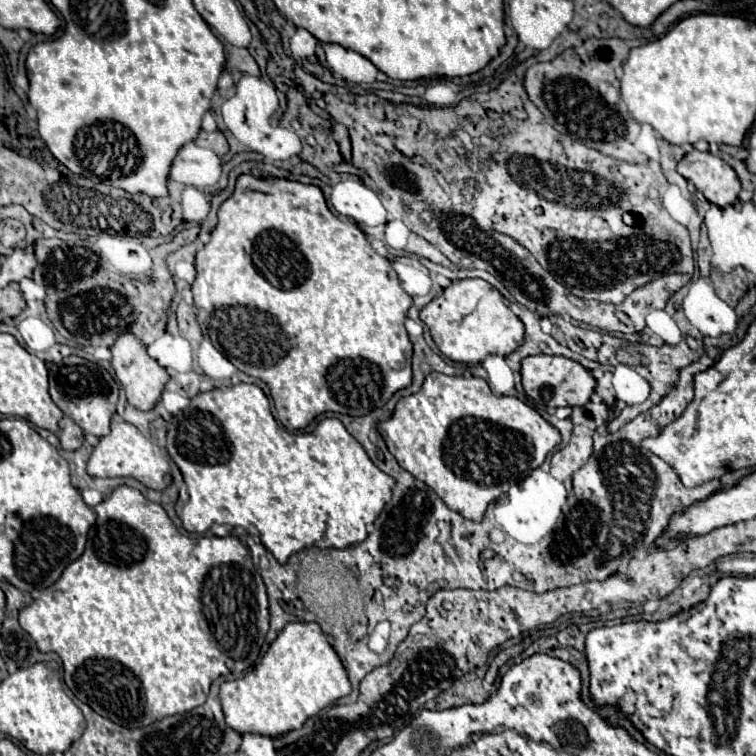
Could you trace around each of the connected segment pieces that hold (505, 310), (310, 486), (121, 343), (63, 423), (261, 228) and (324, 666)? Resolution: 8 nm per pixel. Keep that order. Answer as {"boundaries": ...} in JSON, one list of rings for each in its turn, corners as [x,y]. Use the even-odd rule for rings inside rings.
{"boundaries":[[[[463,279],[463,281],[453,281],[439,297],[435,297],[427,307],[421,309],[421,321],[429,327],[433,341],[437,343],[439,351],[449,357],[451,361],[459,363],[481,363],[487,355],[509,355],[513,353],[521,343],[523,343],[523,321],[503,303],[503,295],[489,285],[483,279]]],[[[247,383],[193,397],[189,407],[175,415],[175,425],[167,429],[167,451],[185,479],[186,488],[179,491],[176,504],[183,527],[189,533],[205,533],[213,523],[239,525],[247,533],[259,535],[281,565],[305,547],[347,549],[365,541],[367,525],[379,517],[395,485],[395,479],[373,465],[339,419],[323,419],[313,433],[285,433],[273,419],[265,393]]],[[[123,333],[123,335],[115,341],[115,345],[111,347],[111,351],[113,351],[113,361],[111,361],[111,365],[113,365],[115,373],[117,373],[117,379],[121,381],[123,389],[125,389],[127,401],[129,401],[133,407],[141,409],[141,411],[153,409],[155,403],[161,399],[161,393],[163,393],[163,389],[165,389],[165,383],[169,381],[167,371],[165,371],[155,359],[151,359],[151,357],[147,355],[145,347],[143,347],[143,345],[137,341],[137,337],[131,335],[131,333]]],[[[63,417],[59,421],[59,427],[61,427],[61,435],[59,435],[59,441],[61,441],[61,447],[65,451],[75,451],[81,447],[83,443],[83,431],[81,427],[71,419],[71,417]]],[[[241,175],[237,179],[233,195],[221,203],[219,207],[219,223],[211,233],[211,241],[197,253],[195,267],[197,277],[191,285],[193,289],[193,301],[199,325],[203,327],[205,335],[209,335],[211,343],[243,373],[261,379],[275,401],[277,419],[283,423],[287,431],[297,431],[307,427],[317,415],[325,411],[343,413],[343,415],[369,415],[373,409],[383,407],[393,393],[399,389],[405,389],[411,385],[411,357],[413,357],[413,345],[407,337],[407,331],[403,327],[403,321],[407,317],[407,311],[411,307],[411,297],[399,287],[399,277],[387,257],[381,257],[375,253],[375,249],[369,245],[365,233],[357,227],[355,221],[345,221],[333,215],[325,203],[325,197],[319,187],[315,185],[303,185],[297,181],[287,179],[257,179],[251,175]]],[[[289,623],[285,629],[277,635],[277,639],[269,645],[269,651],[261,659],[259,665],[255,665],[247,671],[243,679],[225,681],[219,691],[219,699],[225,713],[225,723],[237,733],[257,733],[257,735],[269,735],[279,737],[287,731],[303,727],[303,723],[317,715],[323,707],[331,705],[333,701],[347,697],[351,693],[351,683],[347,679],[347,671],[343,663],[339,661],[335,649],[327,643],[327,635],[317,623]]]]}

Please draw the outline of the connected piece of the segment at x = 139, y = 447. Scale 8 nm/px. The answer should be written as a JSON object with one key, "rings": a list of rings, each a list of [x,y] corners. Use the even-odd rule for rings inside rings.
{"rings":[[[115,421],[111,423],[111,433],[101,437],[99,445],[93,449],[87,463],[87,473],[91,477],[133,477],[149,489],[163,491],[167,487],[169,459],[163,455],[163,451],[155,443],[143,437],[137,431],[137,427],[125,421]]]}

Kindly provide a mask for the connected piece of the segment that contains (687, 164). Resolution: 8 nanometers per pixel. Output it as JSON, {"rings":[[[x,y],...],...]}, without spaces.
{"rings":[[[693,149],[677,163],[677,171],[689,179],[707,201],[719,207],[727,207],[737,201],[741,191],[739,177],[721,157]]]}

